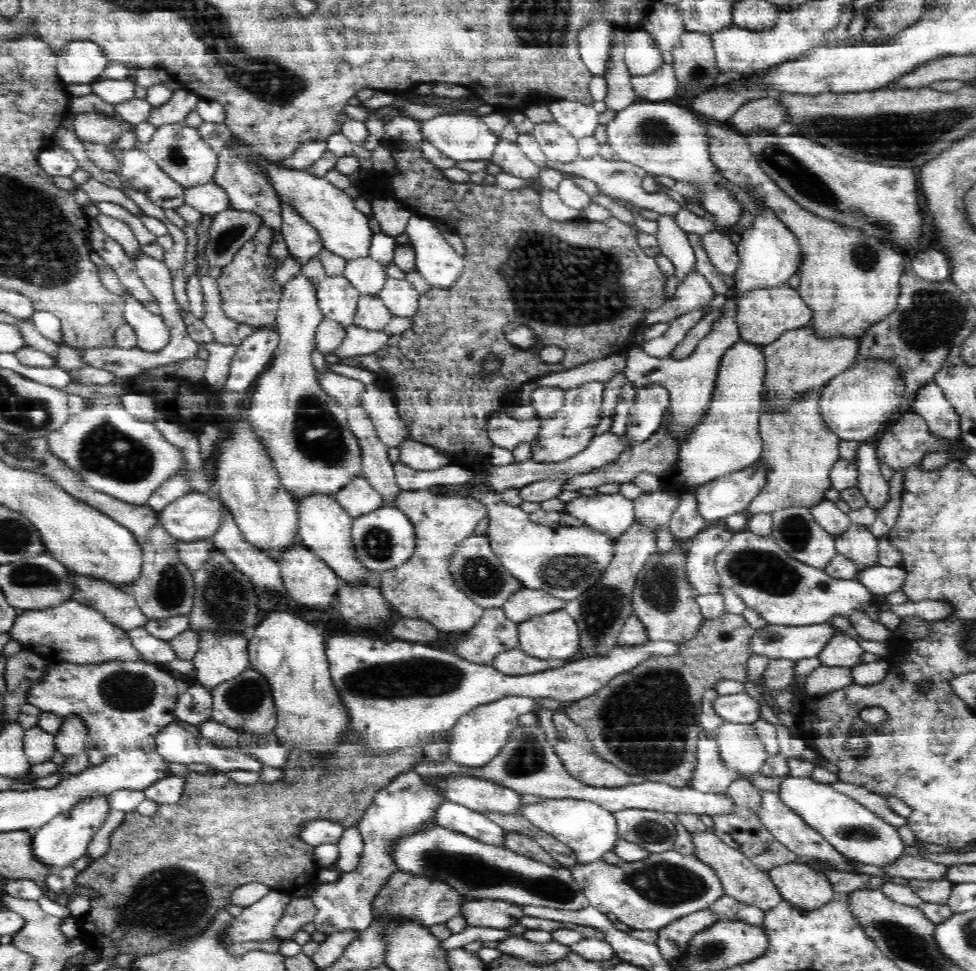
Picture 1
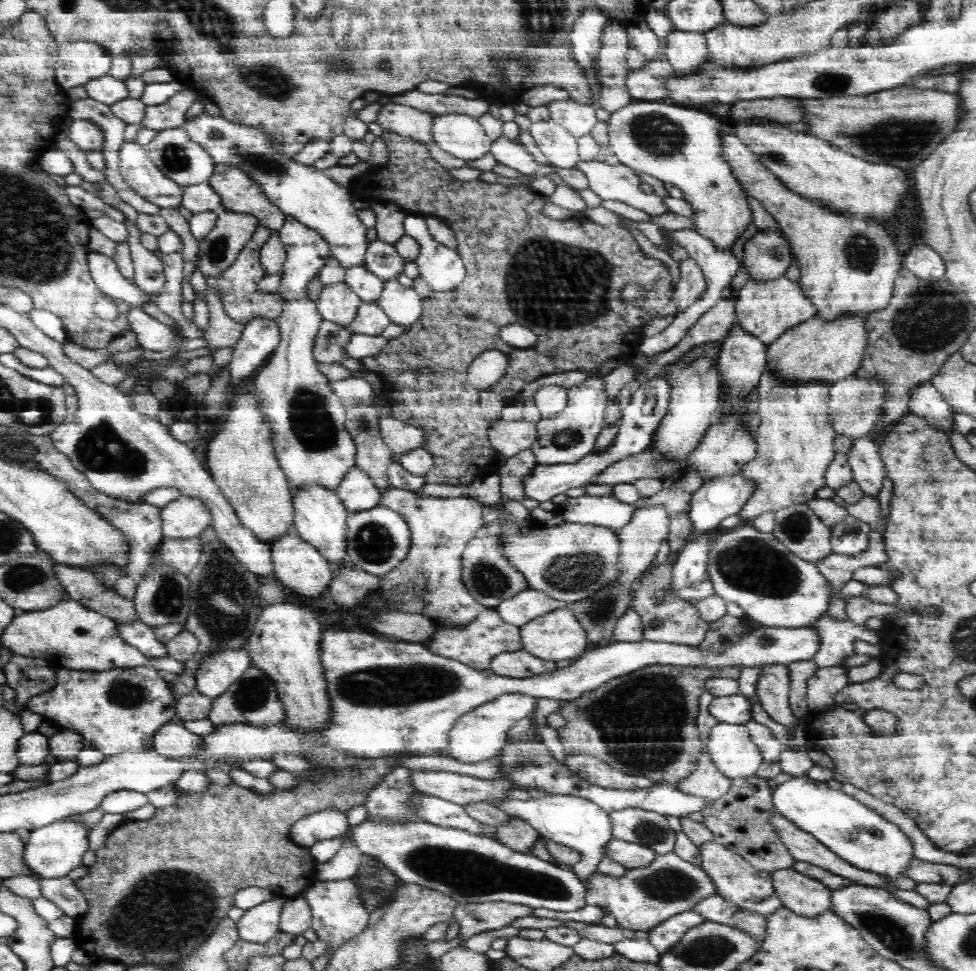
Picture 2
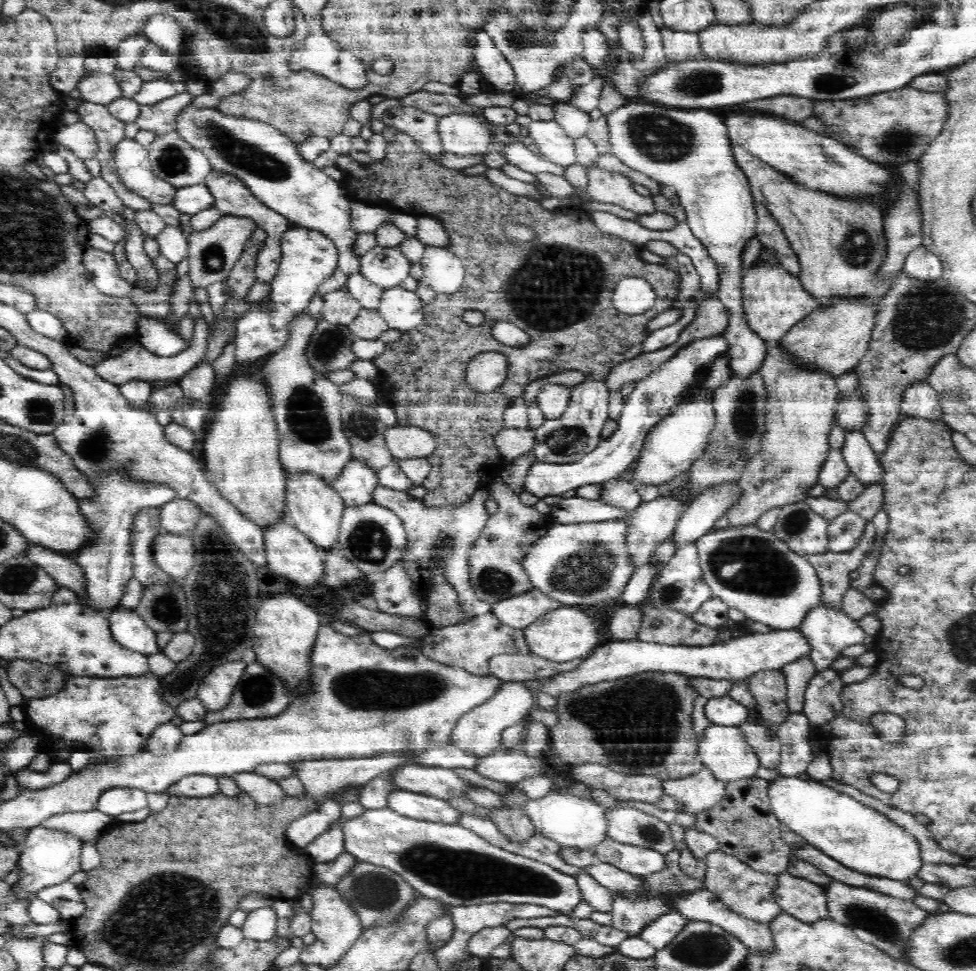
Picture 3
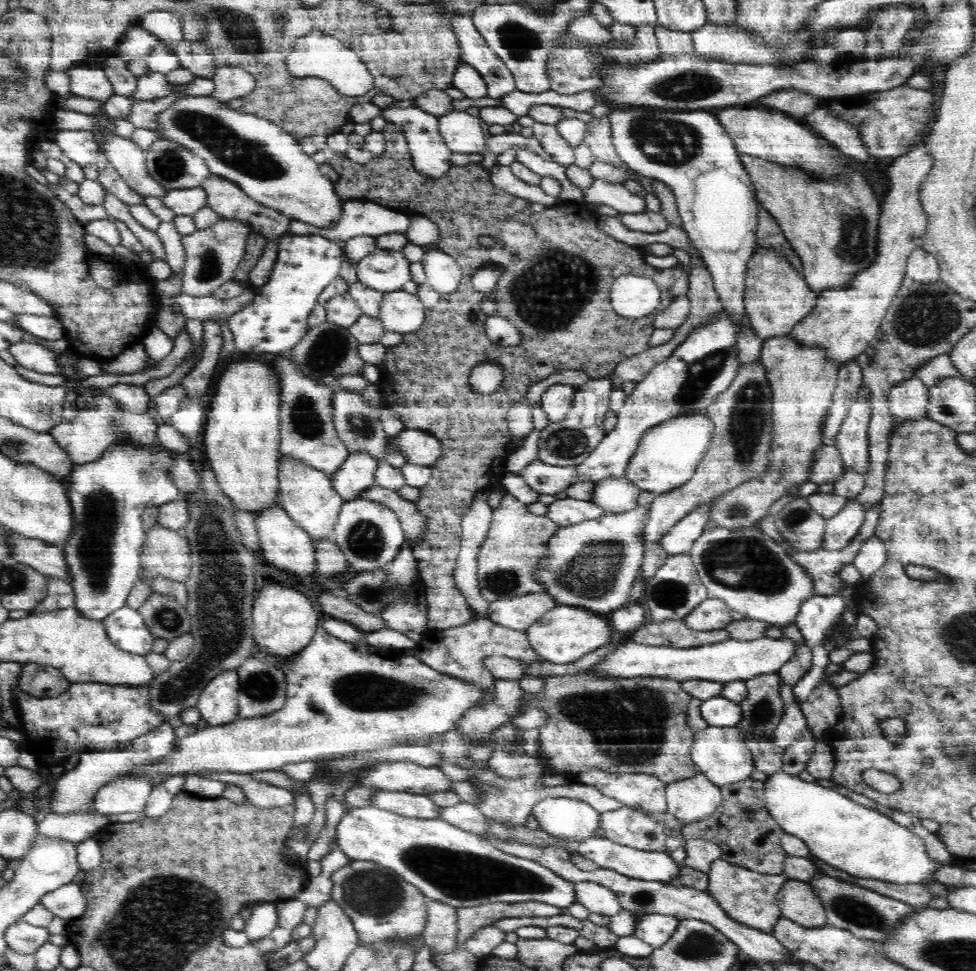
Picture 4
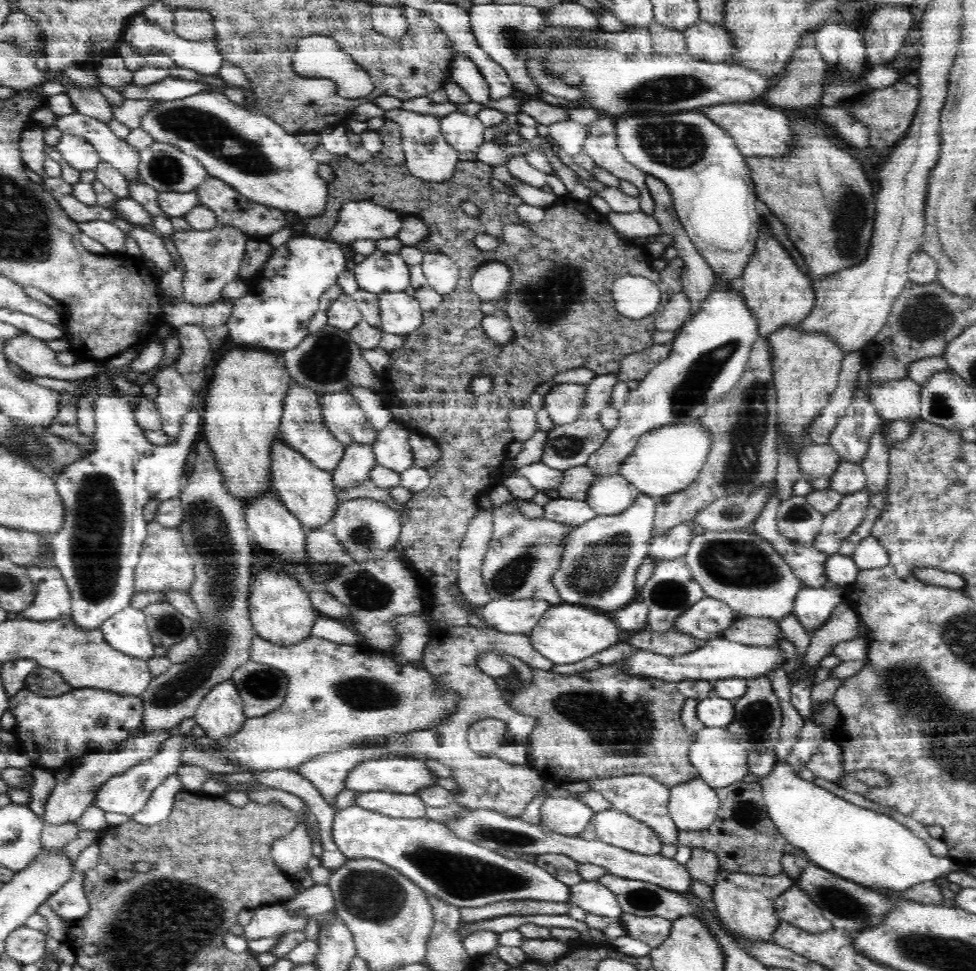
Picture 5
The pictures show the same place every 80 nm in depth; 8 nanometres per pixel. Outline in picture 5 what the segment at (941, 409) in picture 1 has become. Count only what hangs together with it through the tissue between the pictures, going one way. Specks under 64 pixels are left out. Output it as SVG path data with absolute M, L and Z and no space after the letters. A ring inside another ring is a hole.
M909 377L898 379L894 382L885 384L876 384L870 386L868 382L867 388L869 389L869 400L872 400L876 412L883 420L897 421L897 420L919 420L920 416L920 389L921 385L914 382Z

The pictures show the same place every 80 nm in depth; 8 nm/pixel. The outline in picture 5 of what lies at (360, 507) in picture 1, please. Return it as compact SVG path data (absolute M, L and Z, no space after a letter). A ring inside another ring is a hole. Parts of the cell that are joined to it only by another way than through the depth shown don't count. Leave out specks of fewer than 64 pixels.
M362 443L345 446L346 452L337 467L331 472L336 490L346 491L361 486L369 480L369 474L377 465L373 447Z

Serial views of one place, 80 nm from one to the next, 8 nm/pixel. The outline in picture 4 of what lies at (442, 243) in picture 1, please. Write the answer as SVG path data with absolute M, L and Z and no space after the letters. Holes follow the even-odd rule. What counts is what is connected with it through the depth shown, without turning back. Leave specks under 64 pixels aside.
M350 200L344 201L340 220L334 228L319 228L292 220L289 232L297 236L319 235L342 244L356 236L378 237L387 234L388 230L404 228L410 224L410 219L380 204ZM437 248L425 249L421 260L427 284L441 294L452 293L461 283L463 274L456 259Z

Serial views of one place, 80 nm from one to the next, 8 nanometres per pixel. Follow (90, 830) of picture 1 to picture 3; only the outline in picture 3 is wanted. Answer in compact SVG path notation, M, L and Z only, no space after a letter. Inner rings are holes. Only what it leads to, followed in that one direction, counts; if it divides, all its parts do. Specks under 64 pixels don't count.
M34 827L28 830L25 838L25 848L20 853L18 869L23 872L17 883L11 887L15 896L21 900L30 900L47 885L60 884L69 880L72 874L80 872L81 868L81 848L84 841L77 835L72 835L68 829Z

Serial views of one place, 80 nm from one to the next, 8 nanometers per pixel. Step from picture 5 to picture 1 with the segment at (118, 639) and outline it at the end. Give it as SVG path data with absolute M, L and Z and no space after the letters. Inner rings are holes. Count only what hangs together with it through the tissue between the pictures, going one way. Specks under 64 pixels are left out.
M145 626L133 628L132 631L127 633L134 649L137 650L141 659L147 663L164 666L178 658L174 649L170 647L169 641L152 636Z

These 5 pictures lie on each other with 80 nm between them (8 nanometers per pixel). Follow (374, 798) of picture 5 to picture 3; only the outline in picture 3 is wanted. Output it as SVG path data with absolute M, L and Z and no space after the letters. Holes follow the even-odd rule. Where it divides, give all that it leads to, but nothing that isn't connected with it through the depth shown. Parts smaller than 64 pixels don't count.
M397 791L391 795L390 808L402 816L435 823L457 823L460 811L443 799L421 793Z

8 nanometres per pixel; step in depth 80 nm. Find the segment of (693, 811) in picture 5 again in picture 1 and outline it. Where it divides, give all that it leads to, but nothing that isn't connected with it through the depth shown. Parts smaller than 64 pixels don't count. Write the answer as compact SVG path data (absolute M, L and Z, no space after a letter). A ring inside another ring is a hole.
M704 729L699 732L699 740L697 746L697 767L693 774L693 784L690 788L702 793L722 793L728 789L734 780L740 776L737 772L730 770L724 766L721 761L714 735L708 735Z

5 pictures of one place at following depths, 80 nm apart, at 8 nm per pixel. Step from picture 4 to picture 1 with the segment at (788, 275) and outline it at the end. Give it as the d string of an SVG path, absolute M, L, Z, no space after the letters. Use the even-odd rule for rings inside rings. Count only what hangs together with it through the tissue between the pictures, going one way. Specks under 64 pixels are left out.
M787 283L780 286L747 290L738 296L736 323L743 342L763 346L774 342L783 332L794 331L811 323L811 309L803 303L799 289Z

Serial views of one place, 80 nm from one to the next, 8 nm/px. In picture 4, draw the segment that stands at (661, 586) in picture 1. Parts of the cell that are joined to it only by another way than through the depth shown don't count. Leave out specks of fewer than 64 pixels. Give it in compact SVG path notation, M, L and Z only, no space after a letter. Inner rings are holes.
M683 619L664 620L662 624L646 624L639 628L631 640L644 645L670 648L693 648L706 644L716 644L729 639L725 629L704 630L689 628Z

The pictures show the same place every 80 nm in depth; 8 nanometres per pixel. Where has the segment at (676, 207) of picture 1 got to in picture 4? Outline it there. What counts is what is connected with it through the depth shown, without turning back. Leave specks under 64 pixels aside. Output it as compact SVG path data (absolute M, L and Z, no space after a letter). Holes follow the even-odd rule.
M593 180L590 188L584 193L586 204L607 205L616 209L618 214L640 214L647 212L646 198L631 194L624 183L613 184L604 180Z

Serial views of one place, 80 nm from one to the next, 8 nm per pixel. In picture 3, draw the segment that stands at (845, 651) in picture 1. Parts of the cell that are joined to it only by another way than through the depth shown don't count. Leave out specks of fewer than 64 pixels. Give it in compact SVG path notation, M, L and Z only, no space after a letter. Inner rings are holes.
M824 604L810 610L810 614L806 616L806 620L798 626L798 629L809 639L810 647L812 647L809 658L815 665L817 674L831 668L835 660L842 658L842 651L846 647L862 644L871 648L875 639L874 635L868 635L861 629L857 621L850 618L842 608L826 607Z

